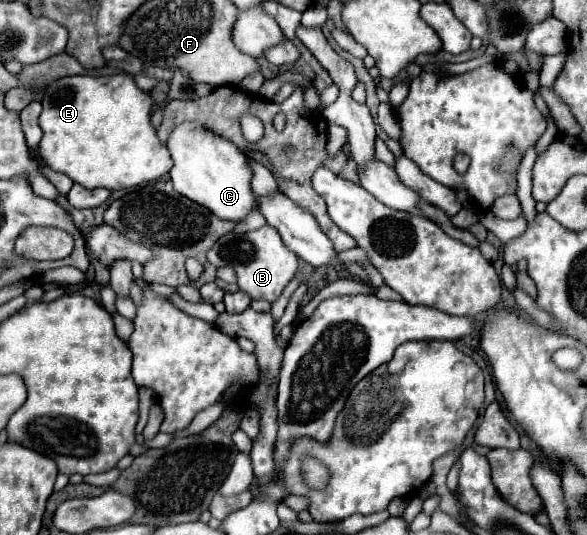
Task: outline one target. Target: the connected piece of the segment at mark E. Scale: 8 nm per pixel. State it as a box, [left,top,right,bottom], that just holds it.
[37,73,171,191]

